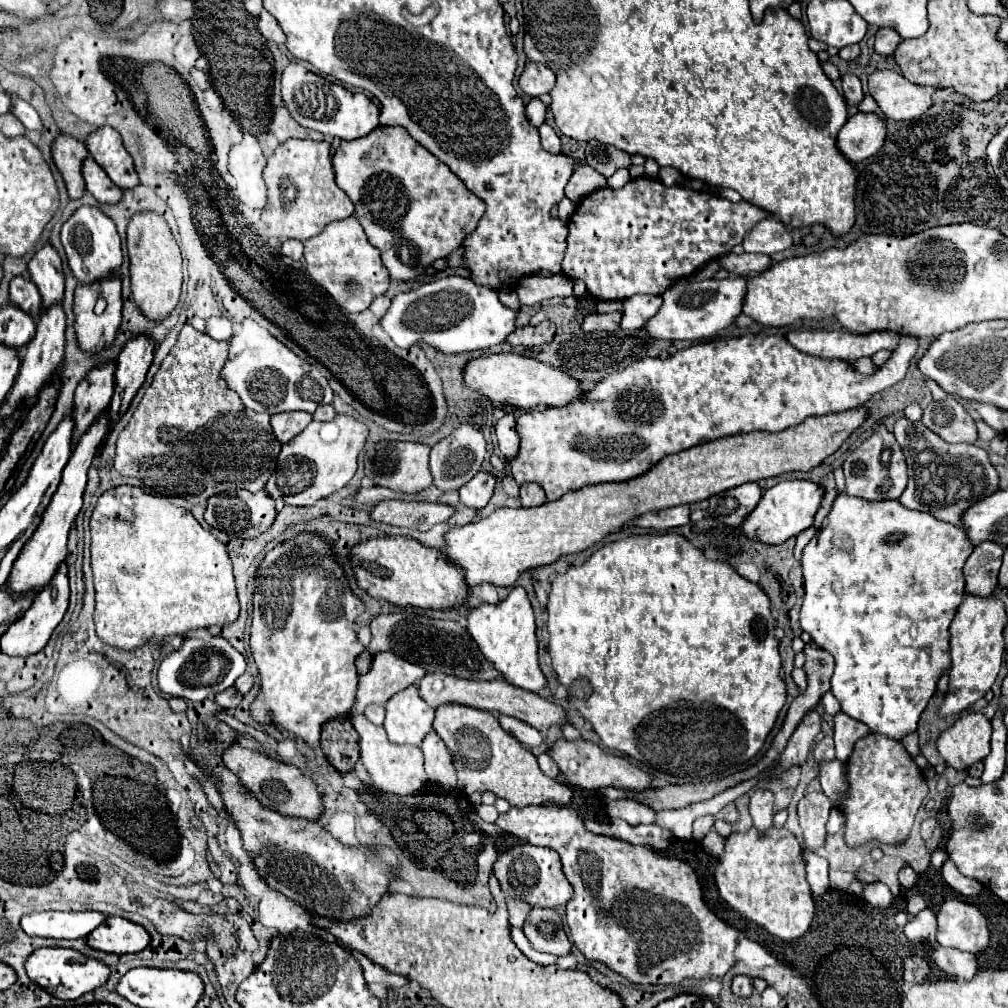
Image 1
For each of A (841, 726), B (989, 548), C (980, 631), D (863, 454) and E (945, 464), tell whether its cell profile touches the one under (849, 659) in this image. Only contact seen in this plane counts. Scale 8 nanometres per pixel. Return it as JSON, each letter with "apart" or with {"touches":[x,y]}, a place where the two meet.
{"A":{"touches":[856,719]},"B":{"touches":[963,571]},"C":{"touches":[949,632]},"D":{"touches":[868,499]},"E":{"touches":[928,513]}}

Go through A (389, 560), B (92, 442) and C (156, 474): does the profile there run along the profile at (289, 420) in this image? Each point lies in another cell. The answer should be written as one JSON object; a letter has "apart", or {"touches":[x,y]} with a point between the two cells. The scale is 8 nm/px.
{"A":"apart","B":"apart","C":{"touches":[273,431]}}

